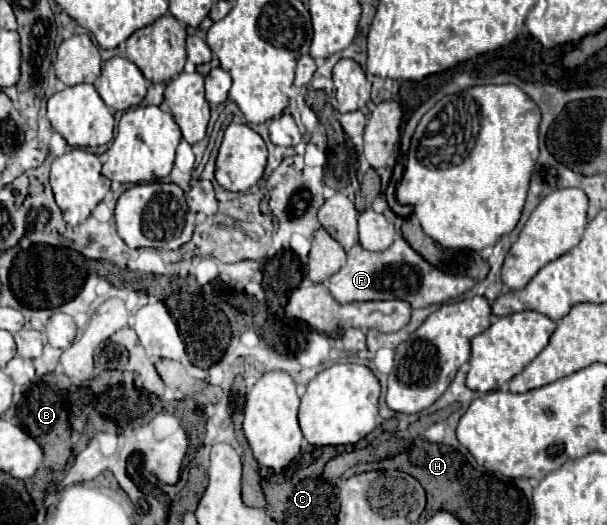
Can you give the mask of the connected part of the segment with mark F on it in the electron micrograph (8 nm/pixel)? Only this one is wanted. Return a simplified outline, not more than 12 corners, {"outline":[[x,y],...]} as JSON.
{"outline":[[403,237],[359,243],[329,279],[339,303],[403,299],[413,309],[475,285],[429,265]]}

